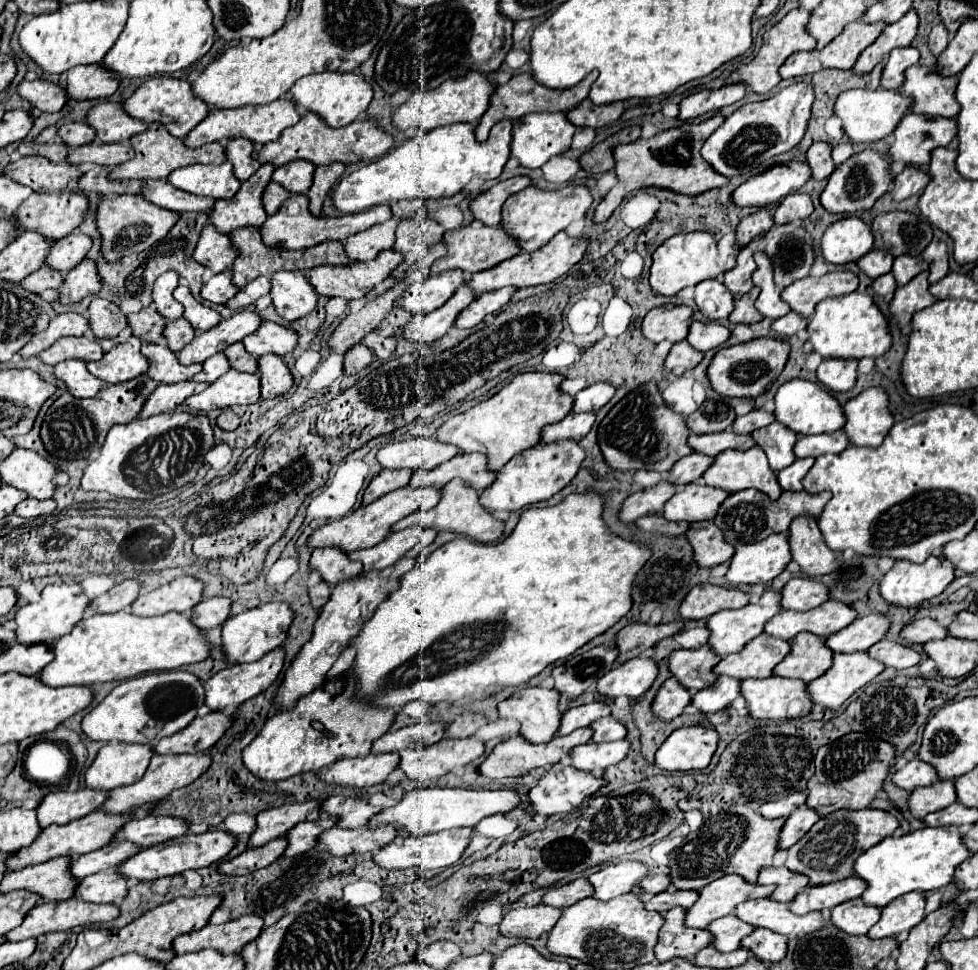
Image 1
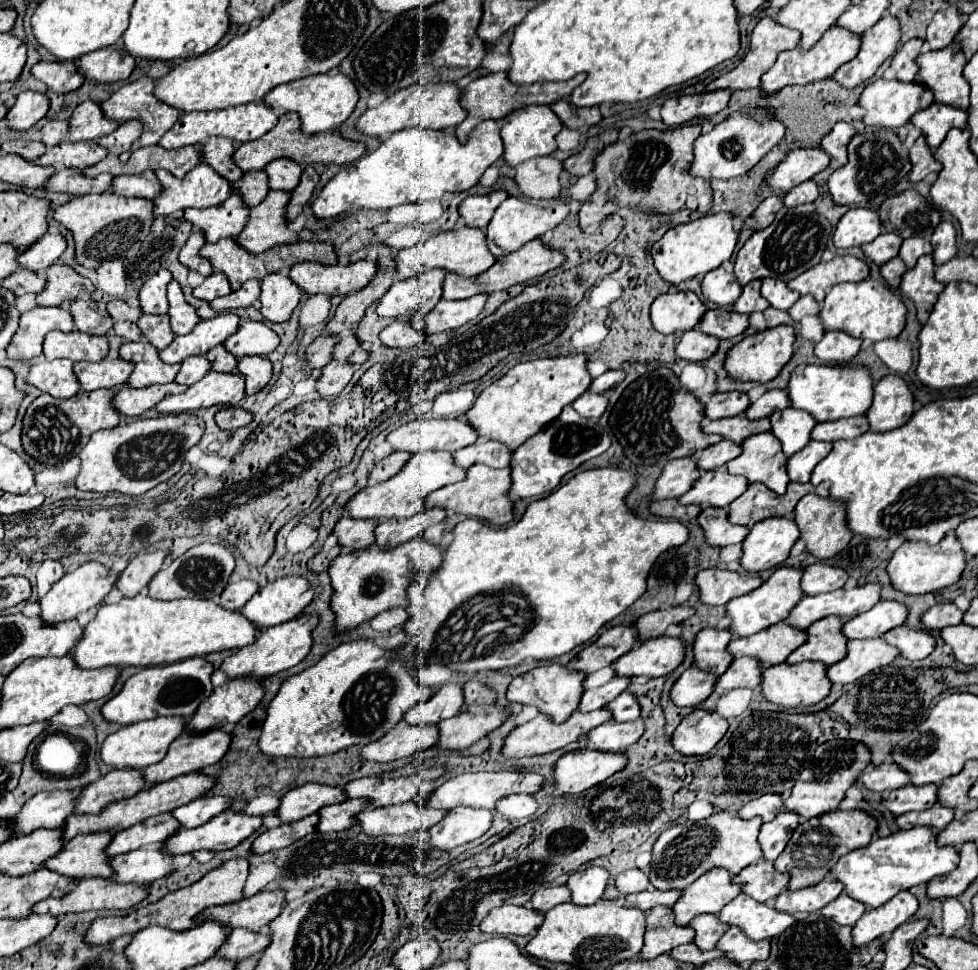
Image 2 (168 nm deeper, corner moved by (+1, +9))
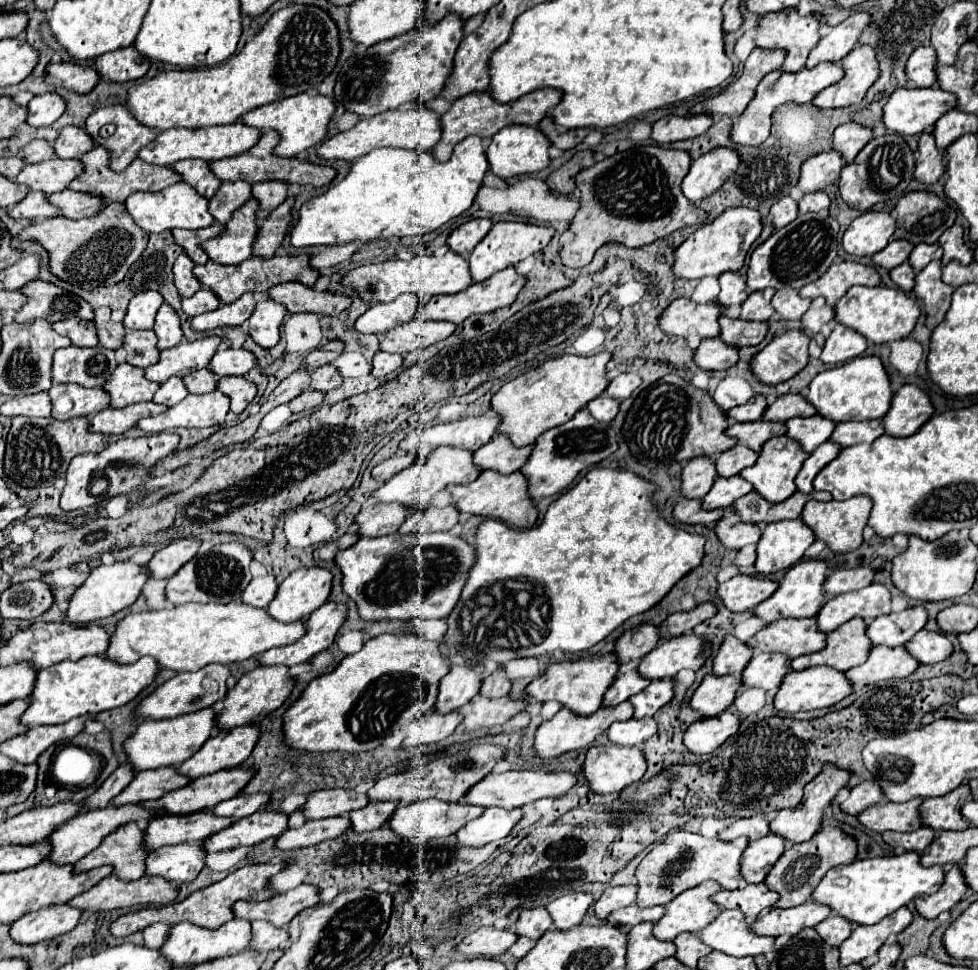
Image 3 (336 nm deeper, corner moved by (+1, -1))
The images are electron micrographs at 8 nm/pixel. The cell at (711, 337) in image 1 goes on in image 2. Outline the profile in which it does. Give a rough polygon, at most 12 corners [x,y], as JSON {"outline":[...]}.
{"outline":[[706,311],[702,333],[730,339],[748,327],[748,315]]}

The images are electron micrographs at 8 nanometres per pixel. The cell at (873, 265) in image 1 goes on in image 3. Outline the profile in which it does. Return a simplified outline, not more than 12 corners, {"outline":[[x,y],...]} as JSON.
{"outline":[[890,241],[872,259],[876,267],[894,269],[908,259],[914,245]]}

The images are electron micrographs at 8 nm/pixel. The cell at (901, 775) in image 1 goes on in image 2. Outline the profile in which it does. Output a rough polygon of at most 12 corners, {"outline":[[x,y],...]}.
{"outline":[[898,765],[870,767],[860,781],[872,791],[898,789],[910,777]]}

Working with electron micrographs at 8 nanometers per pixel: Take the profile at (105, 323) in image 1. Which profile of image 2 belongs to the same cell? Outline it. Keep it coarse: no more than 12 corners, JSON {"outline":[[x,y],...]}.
{"outline":[[92,299],[70,305],[78,331],[106,335],[112,317]]}

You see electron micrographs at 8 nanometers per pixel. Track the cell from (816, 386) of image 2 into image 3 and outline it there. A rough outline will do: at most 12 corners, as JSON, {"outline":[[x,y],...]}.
{"outline":[[878,355],[822,371],[806,399],[842,421],[882,419],[894,391]]}

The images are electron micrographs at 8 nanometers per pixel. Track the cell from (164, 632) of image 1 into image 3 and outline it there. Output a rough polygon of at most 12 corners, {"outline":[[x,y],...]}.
{"outline":[[244,603],[126,615],[106,655],[196,671],[298,641]]}

